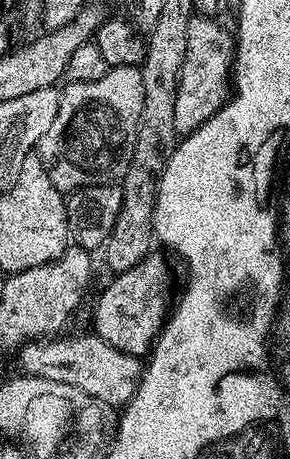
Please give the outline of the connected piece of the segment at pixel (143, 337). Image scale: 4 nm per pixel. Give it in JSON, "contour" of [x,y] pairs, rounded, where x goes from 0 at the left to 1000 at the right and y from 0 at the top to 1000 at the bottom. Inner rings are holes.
{"contour":[[[521,547],[466,582],[400,597],[386,610],[321,664],[317,723],[410,765],[497,780],[524,763],[590,673],[583,577],[541,547]]]}

